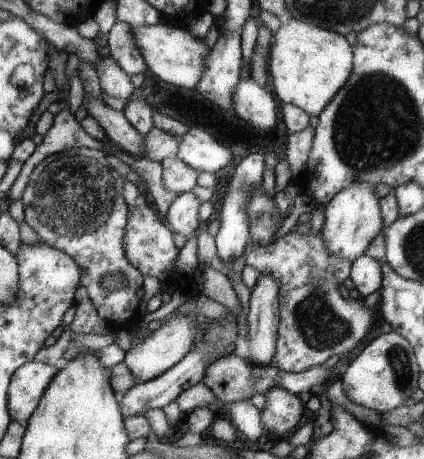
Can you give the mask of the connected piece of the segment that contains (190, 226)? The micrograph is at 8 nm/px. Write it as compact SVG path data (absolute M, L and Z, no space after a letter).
M192 191L182 192L172 202L167 212L167 220L170 222L170 229L174 233L180 233L187 238L191 238L196 233L200 219L198 208L200 199L195 197Z

